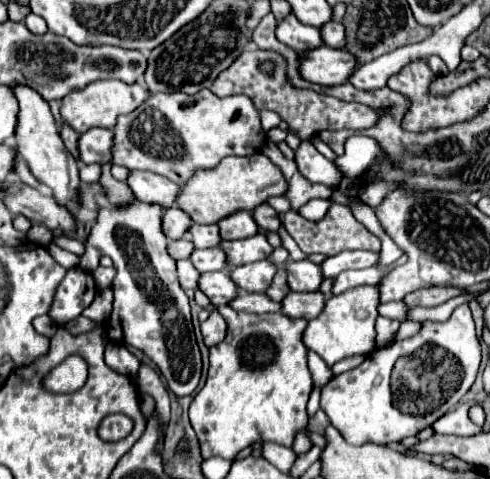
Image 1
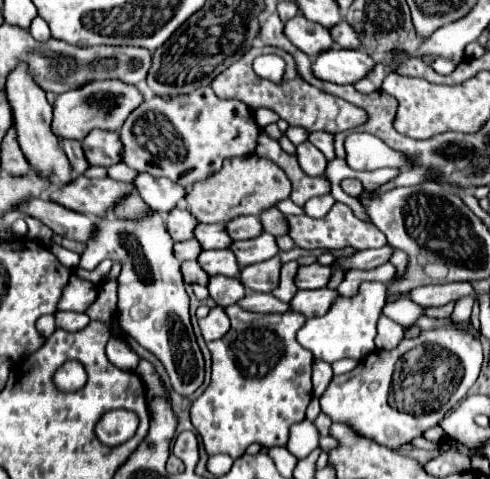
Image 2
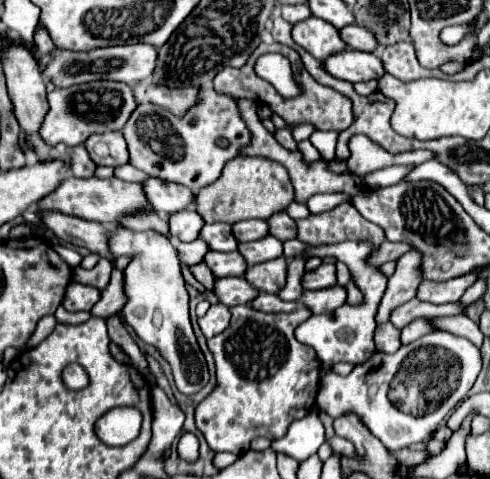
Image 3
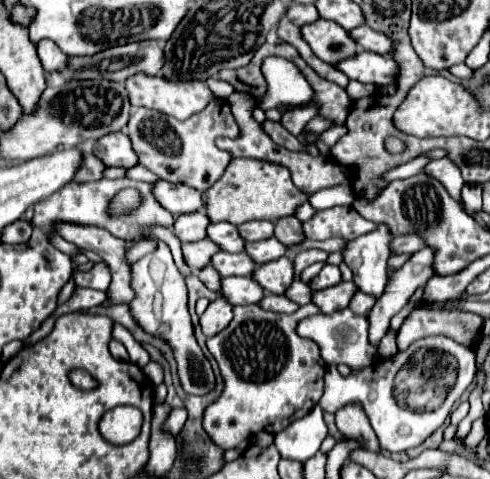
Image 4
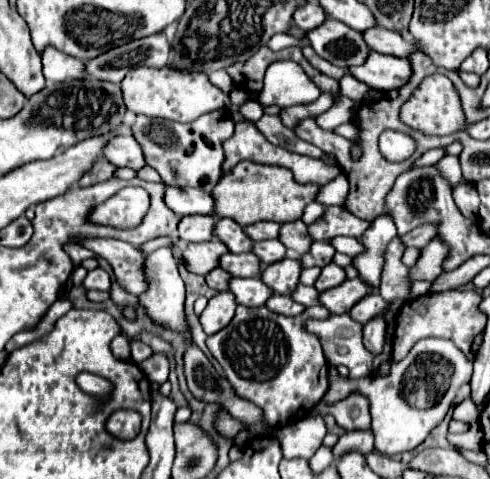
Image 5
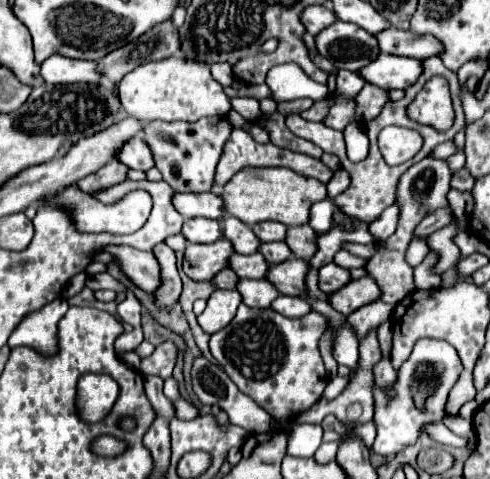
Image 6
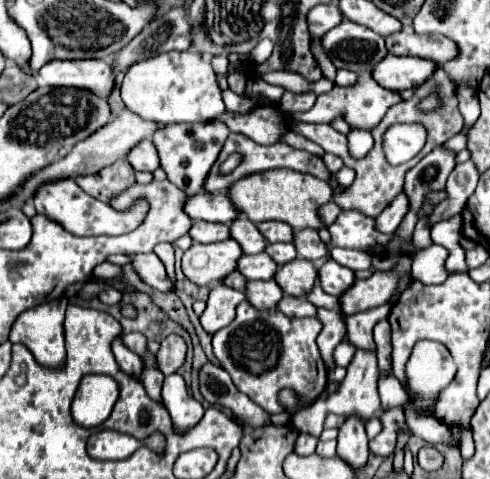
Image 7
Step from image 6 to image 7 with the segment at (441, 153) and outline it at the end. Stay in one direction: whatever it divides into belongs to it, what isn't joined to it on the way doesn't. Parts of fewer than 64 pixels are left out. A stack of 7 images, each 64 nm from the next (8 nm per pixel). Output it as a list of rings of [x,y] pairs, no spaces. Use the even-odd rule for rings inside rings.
[[[466,130],[466,132],[456,134],[456,136],[454,136],[454,138],[450,138],[444,146],[446,146],[446,148],[450,148],[450,150],[454,150],[454,152],[460,152],[460,150],[464,150],[464,148],[466,148],[466,142],[468,142],[468,130]]]

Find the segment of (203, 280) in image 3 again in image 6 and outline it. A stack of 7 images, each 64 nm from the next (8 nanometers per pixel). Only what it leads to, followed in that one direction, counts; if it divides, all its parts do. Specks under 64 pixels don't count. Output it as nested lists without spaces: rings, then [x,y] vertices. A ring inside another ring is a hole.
[[[226,268],[226,272],[220,272],[216,278],[214,278],[214,284],[218,288],[236,288],[236,282],[238,282],[238,276],[234,274],[234,270]]]

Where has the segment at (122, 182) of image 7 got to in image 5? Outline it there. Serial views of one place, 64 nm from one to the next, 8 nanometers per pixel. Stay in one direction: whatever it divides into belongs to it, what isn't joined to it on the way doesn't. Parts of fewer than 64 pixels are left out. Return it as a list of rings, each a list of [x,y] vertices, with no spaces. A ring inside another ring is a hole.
[[[104,158],[104,160],[100,160],[100,164],[96,164],[96,168],[92,168],[92,172],[84,174],[78,184],[80,184],[80,188],[88,188],[88,186],[92,186],[92,184],[106,182],[106,180],[114,178],[114,172],[116,172],[116,170],[118,170],[118,166],[114,166],[112,162],[108,162],[108,160]]]

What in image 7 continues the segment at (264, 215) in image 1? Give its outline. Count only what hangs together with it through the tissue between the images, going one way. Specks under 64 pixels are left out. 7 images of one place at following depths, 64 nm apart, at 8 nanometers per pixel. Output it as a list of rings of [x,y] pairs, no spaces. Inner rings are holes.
[[[310,228],[308,230],[298,230],[296,232],[296,250],[298,250],[298,256],[306,258],[306,260],[322,260],[328,256],[328,248],[326,244],[320,240],[318,232],[312,232]]]

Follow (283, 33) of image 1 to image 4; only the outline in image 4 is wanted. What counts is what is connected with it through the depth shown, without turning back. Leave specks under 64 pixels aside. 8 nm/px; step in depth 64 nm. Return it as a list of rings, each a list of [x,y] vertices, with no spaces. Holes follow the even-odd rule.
[[[316,20],[316,24],[304,26],[302,36],[310,44],[312,52],[328,64],[338,64],[362,52],[358,42],[350,38],[348,30],[332,20]]]

